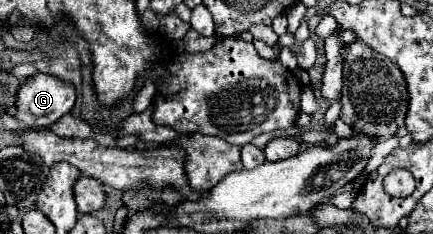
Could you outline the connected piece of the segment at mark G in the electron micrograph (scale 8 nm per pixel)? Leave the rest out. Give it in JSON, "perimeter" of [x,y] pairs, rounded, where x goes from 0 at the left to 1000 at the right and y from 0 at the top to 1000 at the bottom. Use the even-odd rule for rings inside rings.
{"perimeter":[[[81,312],[53,346],[39,415],[39,517],[58,551],[109,551],[173,440],[173,380],[122,321]]]}

